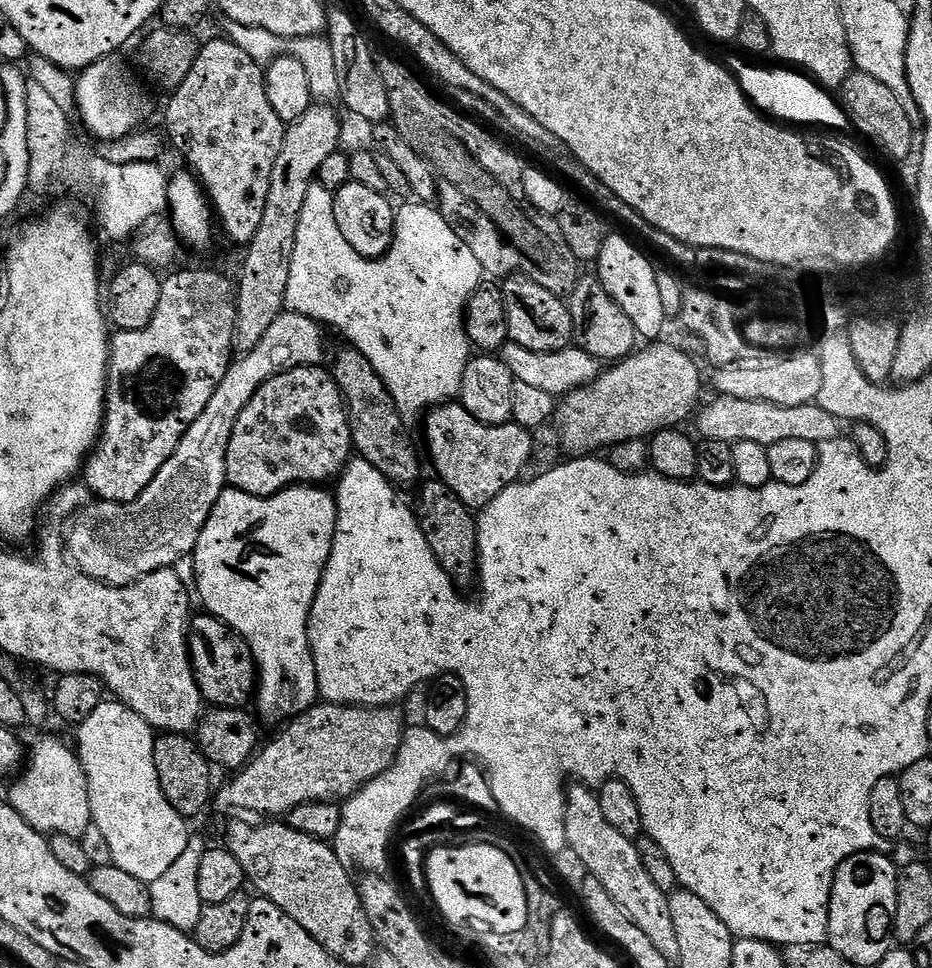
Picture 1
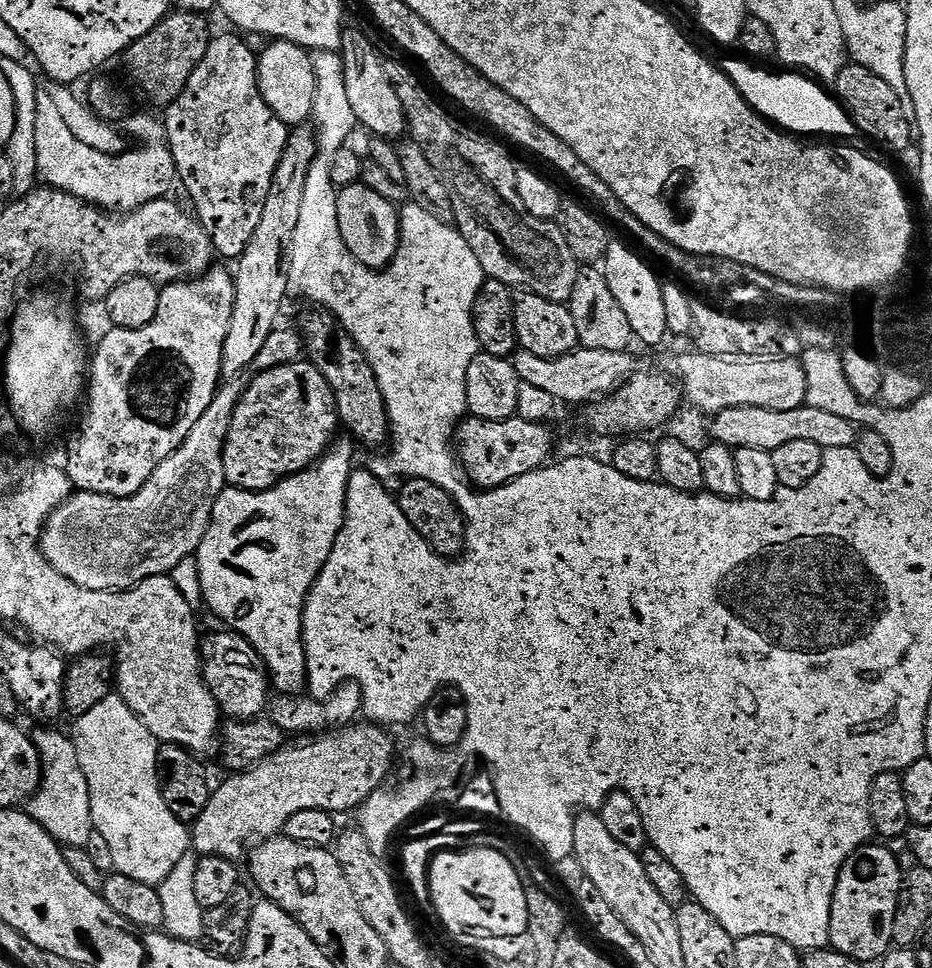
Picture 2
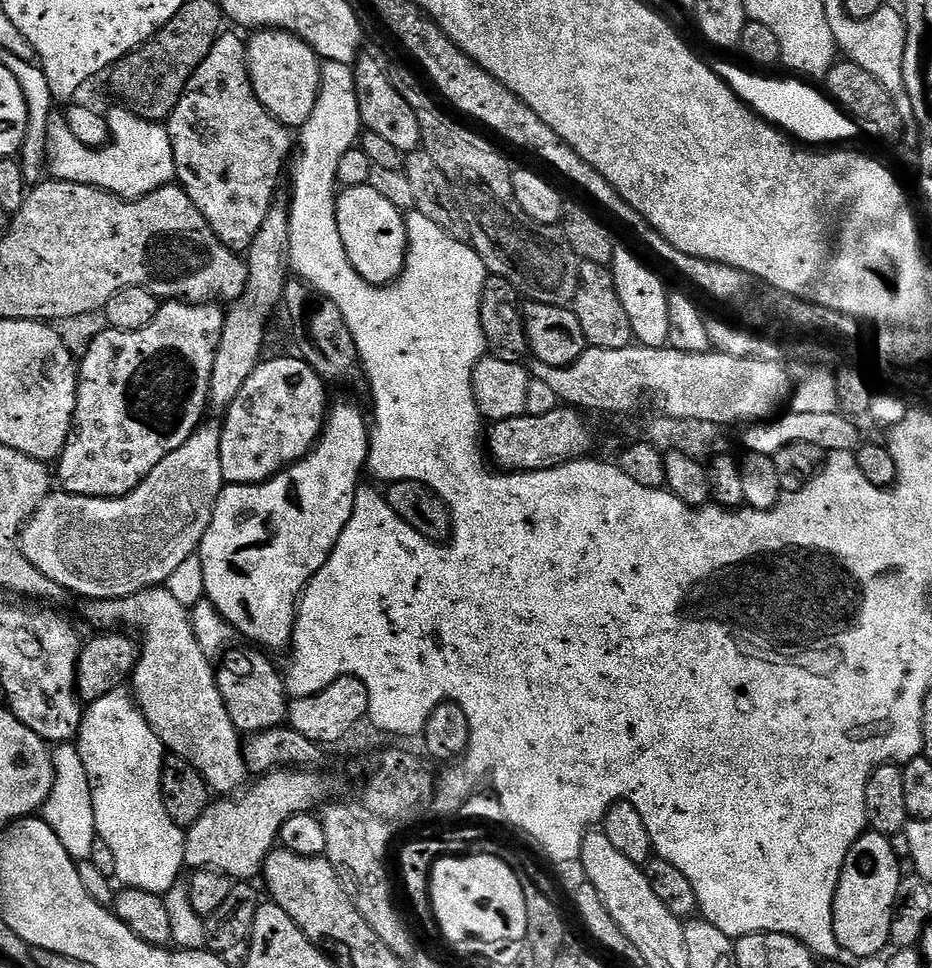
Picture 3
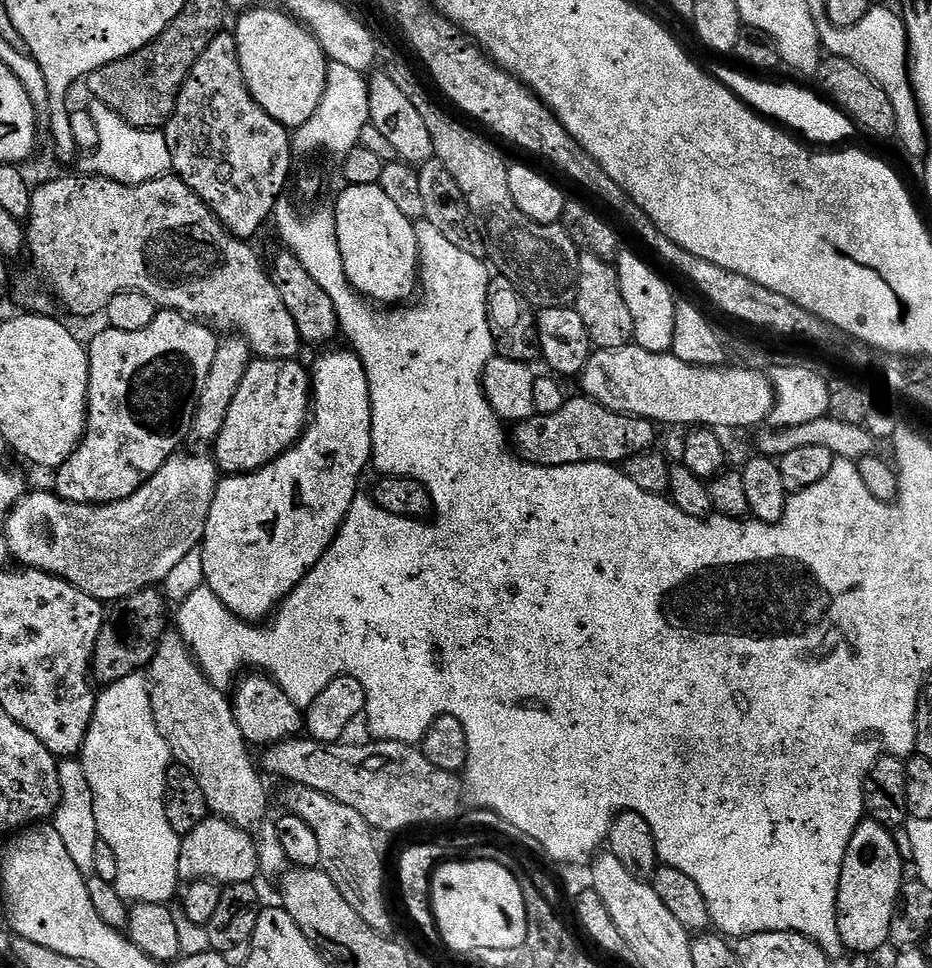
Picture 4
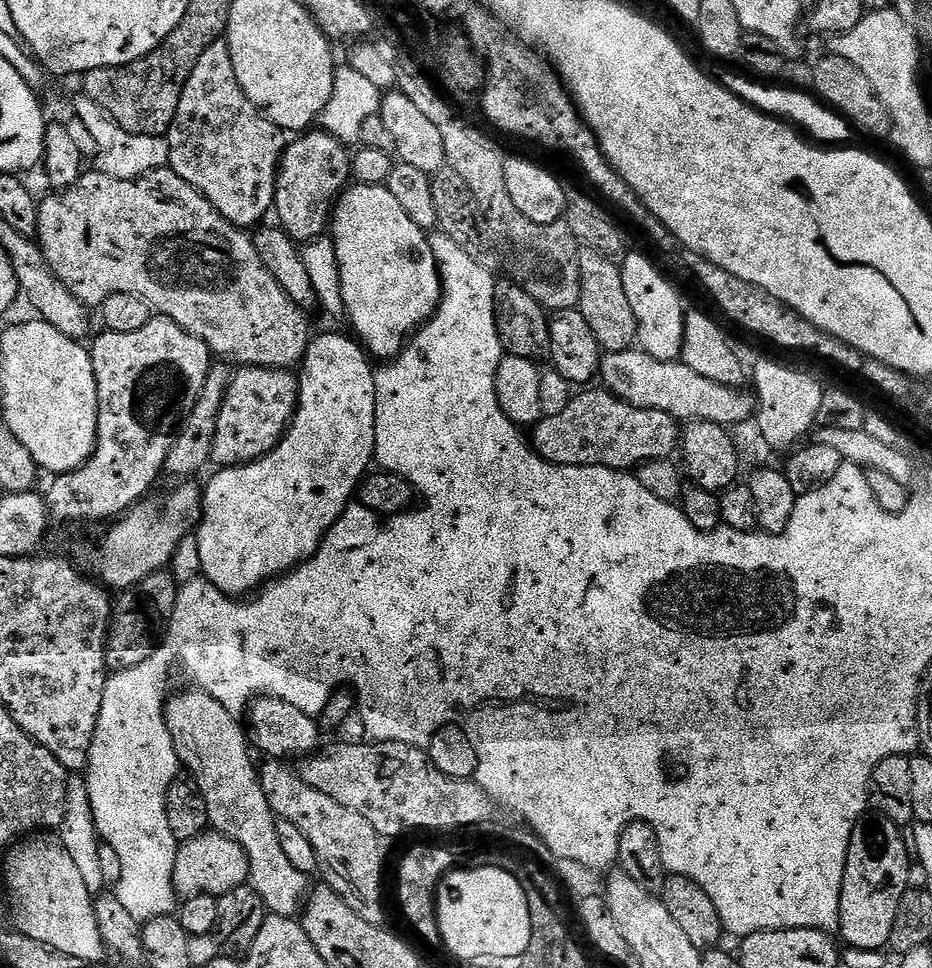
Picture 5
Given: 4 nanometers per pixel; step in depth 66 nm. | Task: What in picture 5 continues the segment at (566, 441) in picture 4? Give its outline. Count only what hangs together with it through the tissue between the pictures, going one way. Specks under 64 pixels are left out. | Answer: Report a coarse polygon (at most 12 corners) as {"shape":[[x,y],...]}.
{"shape":[[596,386],[543,417],[532,449],[628,472],[669,459],[682,428]]}

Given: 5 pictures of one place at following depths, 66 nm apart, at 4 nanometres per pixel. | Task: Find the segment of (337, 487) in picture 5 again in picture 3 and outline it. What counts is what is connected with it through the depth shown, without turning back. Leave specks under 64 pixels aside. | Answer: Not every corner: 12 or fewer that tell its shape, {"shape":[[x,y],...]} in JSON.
{"shape":[[369,421],[225,484],[198,549],[207,603],[264,650],[346,530]]}

